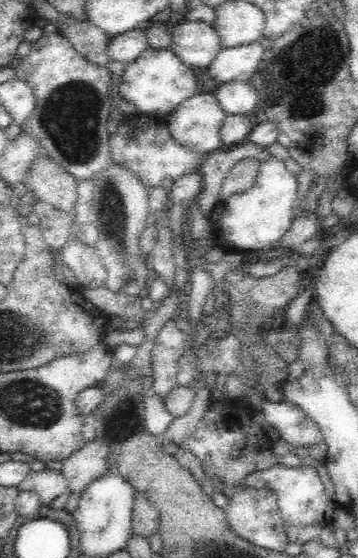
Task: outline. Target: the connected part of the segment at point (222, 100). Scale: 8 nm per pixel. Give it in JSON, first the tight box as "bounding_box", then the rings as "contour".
{"bounding_box":[215,81,258,115],"contour":[[[248,81],[222,83],[215,96],[228,115],[249,115],[257,111],[258,92]]]}

